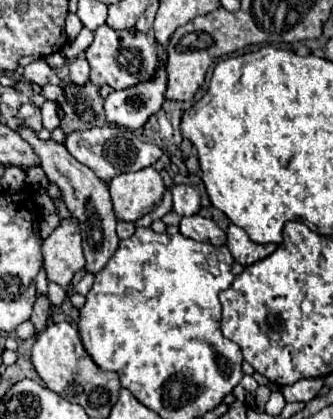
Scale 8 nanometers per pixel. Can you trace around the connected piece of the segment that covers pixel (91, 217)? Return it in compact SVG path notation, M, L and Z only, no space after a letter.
M20 125L16 129L16 133L30 143L30 147L34 149L34 153L40 159L42 169L46 171L48 179L54 181L64 195L64 203L70 209L70 213L74 215L74 219L78 221L80 233L82 233L82 241L84 241L84 257L86 257L86 271L96 273L100 271L100 267L104 267L104 263L108 263L108 259L114 255L116 247L118 247L118 235L116 235L116 215L112 209L112 199L110 199L110 191L106 187L104 181L100 181L92 169L88 169L86 165L82 165L80 161L76 161L62 143L56 143L54 139L42 141L38 137L38 133L32 127Z

